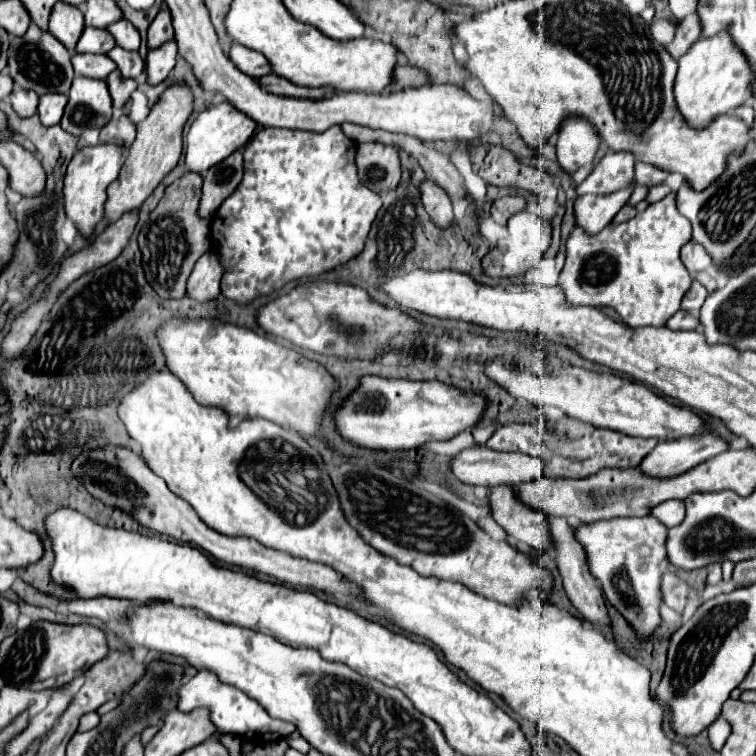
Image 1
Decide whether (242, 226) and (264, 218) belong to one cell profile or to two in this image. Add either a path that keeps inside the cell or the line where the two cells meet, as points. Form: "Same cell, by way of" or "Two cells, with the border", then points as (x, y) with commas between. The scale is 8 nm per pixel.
Same cell, by way of (252, 221)

